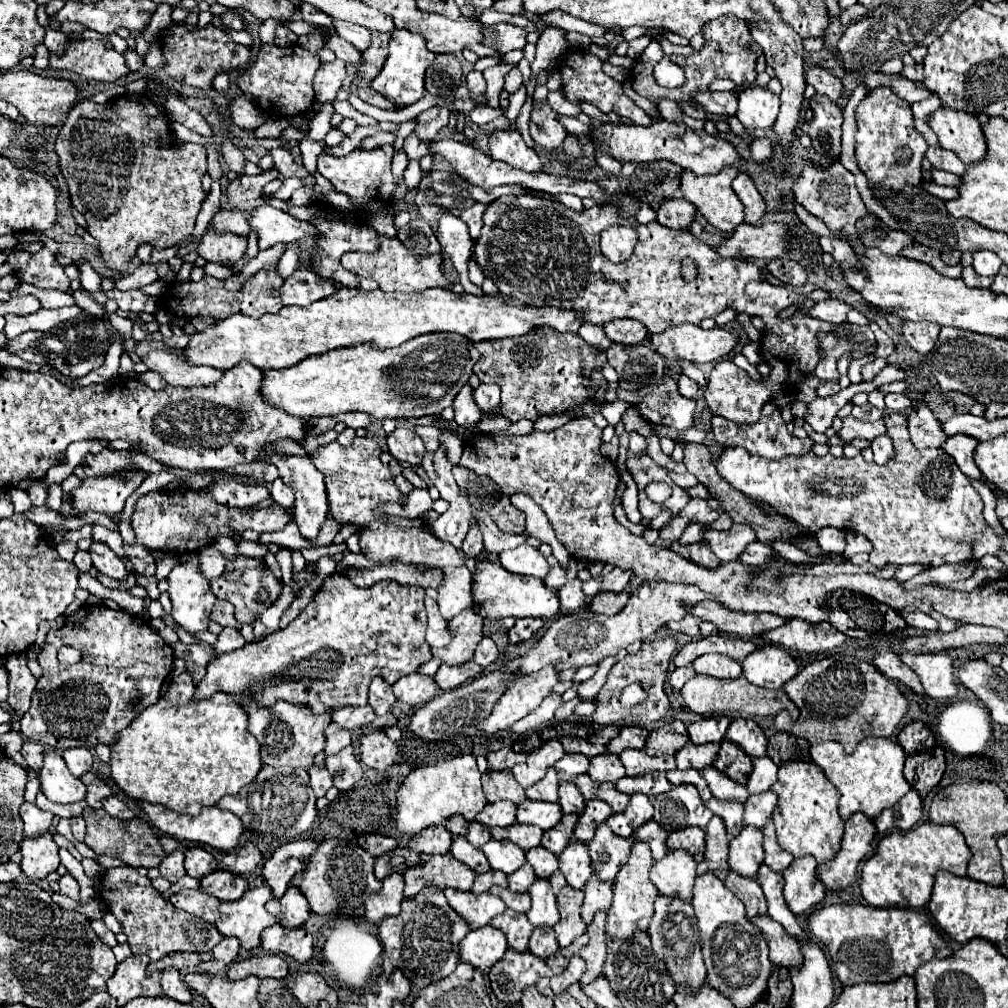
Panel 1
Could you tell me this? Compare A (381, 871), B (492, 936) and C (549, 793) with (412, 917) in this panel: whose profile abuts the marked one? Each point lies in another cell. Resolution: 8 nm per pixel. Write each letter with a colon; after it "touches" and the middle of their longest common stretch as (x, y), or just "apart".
A: apart
B: touches (460, 944)
C: apart

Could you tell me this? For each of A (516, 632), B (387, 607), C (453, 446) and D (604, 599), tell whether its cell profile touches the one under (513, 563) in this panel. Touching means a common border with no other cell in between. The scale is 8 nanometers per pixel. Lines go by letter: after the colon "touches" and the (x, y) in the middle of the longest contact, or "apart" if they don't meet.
A: apart
B: apart
C: apart
D: apart

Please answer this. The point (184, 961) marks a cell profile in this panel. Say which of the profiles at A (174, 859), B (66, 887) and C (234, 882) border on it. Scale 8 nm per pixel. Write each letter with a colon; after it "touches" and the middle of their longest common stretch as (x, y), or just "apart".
A: apart
B: apart
C: apart

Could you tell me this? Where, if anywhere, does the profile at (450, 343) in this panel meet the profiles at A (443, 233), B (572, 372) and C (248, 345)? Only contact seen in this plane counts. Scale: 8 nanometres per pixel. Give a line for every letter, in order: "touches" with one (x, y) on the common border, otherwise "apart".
A: apart
B: touches (479, 357)
C: touches (372, 347)

